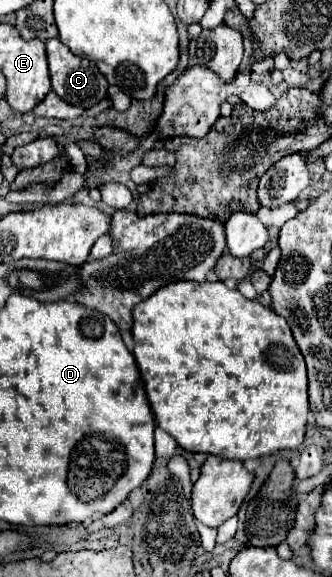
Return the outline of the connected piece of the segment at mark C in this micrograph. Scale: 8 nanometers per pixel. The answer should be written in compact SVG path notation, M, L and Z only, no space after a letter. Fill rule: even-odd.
M49 39L47 43L47 59L49 59L49 72L51 77L51 85L53 91L67 101L69 105L77 105L77 107L93 107L97 105L101 99L107 97L107 79L99 73L97 65L89 59L77 57L73 55L67 45L63 45L59 39Z

